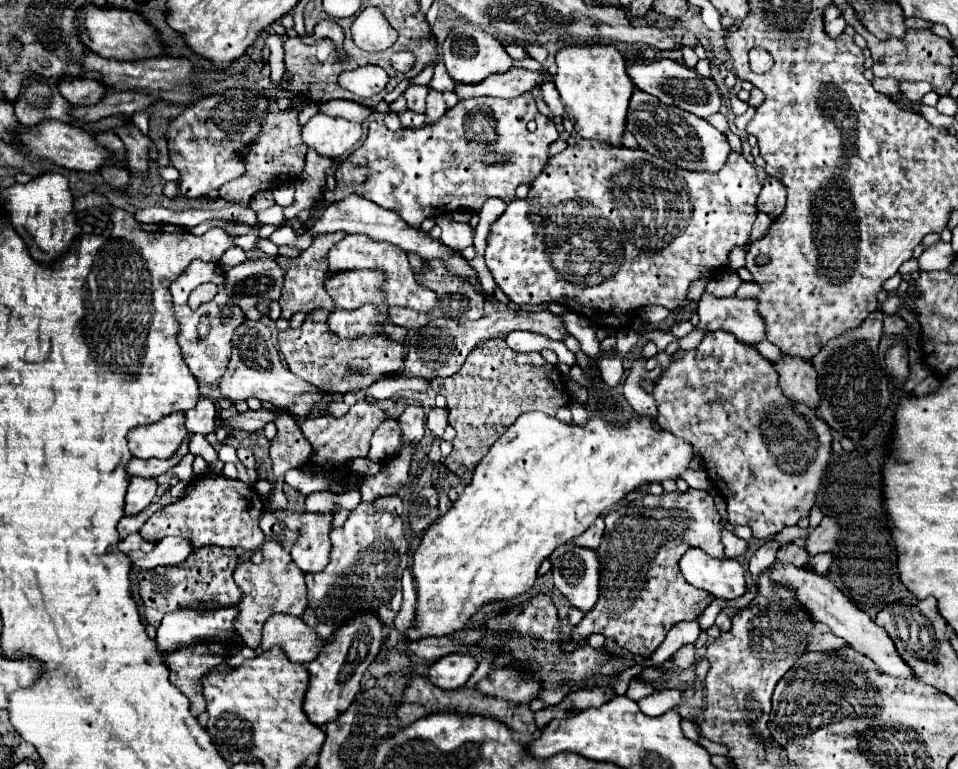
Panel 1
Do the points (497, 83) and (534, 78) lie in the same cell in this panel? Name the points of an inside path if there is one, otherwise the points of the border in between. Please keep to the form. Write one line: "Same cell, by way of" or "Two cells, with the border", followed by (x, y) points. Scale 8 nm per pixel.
Same cell, by way of (514, 75)

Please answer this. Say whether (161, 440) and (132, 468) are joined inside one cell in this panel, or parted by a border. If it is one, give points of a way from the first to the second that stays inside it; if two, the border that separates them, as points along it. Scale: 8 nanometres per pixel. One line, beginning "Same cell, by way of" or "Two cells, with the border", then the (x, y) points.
Two cells, with the border (132, 457), (142, 458), (143, 460), (151, 458), (168, 460), (176, 456), (185, 438), (188, 437)

